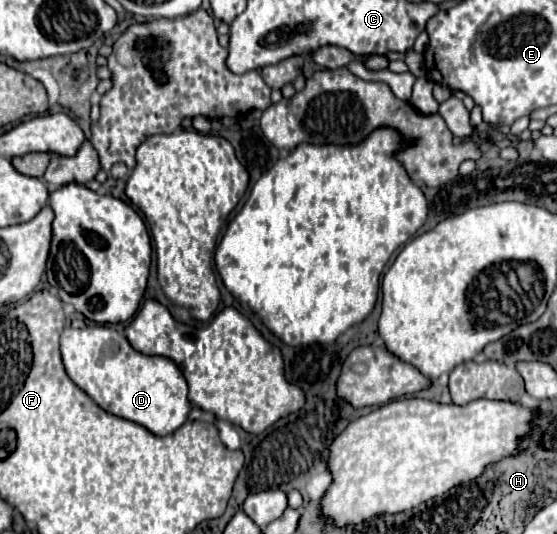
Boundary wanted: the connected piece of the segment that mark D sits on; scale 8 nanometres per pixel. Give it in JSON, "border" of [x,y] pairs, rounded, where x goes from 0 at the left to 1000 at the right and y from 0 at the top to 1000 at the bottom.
{"border":[[[154,610],[149,618],[118,612],[110,625],[110,652],[113,652],[113,685],[120,704],[153,734],[160,738],[185,768],[235,787],[242,794],[260,798],[278,816],[300,816],[314,809],[332,787],[343,768],[336,749],[336,715],[325,693],[293,667],[260,667],[235,652],[221,624],[197,610]]]}

